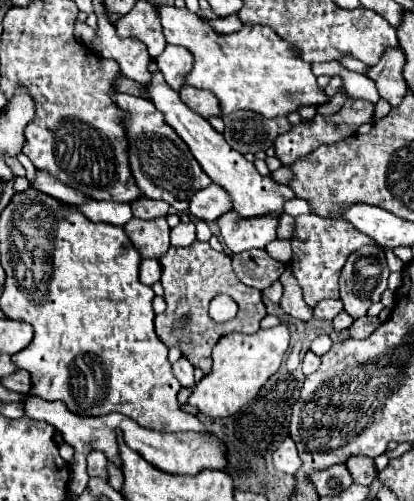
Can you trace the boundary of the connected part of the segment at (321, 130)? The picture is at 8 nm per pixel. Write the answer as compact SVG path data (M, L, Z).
M347 99L347 103L343 105L343 109L339 113L335 113L331 117L315 115L315 119L311 123L303 121L301 125L295 125L289 133L281 135L281 139L277 139L277 143L275 143L275 157L281 161L281 165L289 167L295 161L303 159L309 151L315 151L323 143L337 143L341 139L351 137L361 123L367 123L371 119L373 119L373 105L369 105L365 101L351 101L351 99Z

